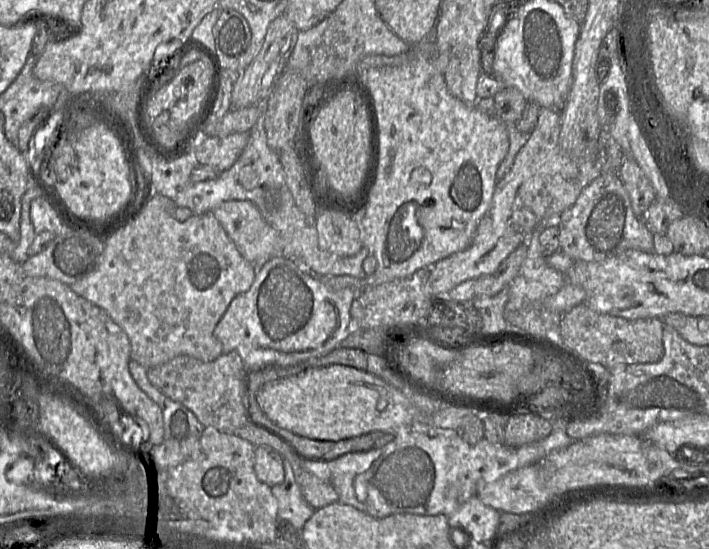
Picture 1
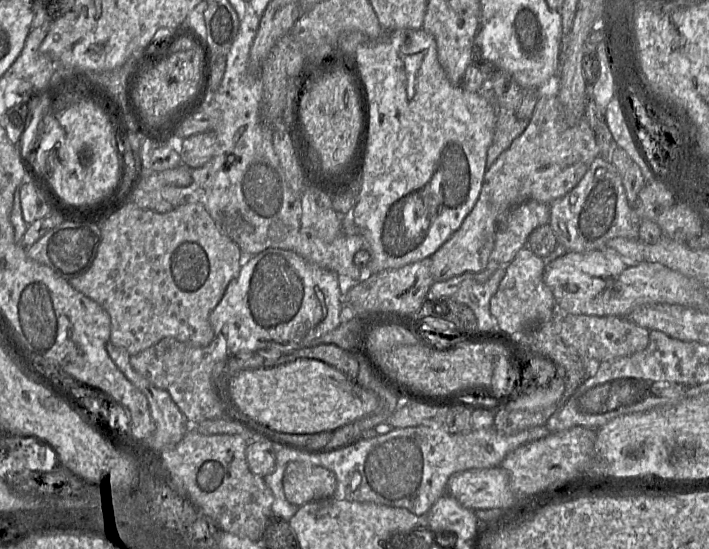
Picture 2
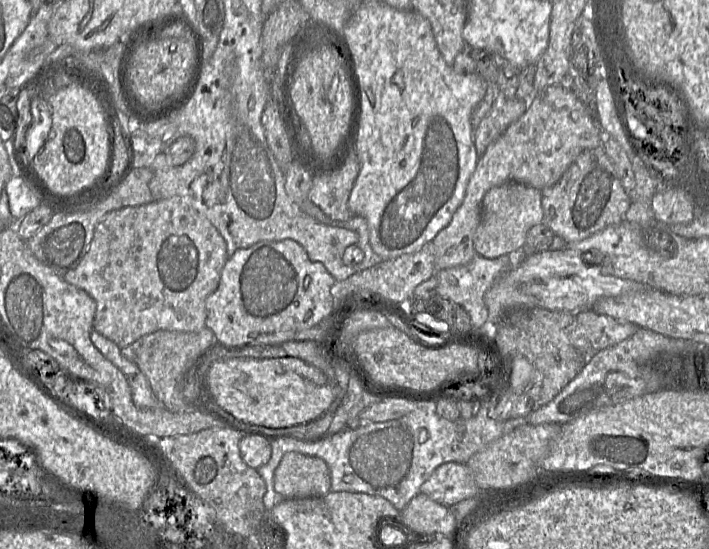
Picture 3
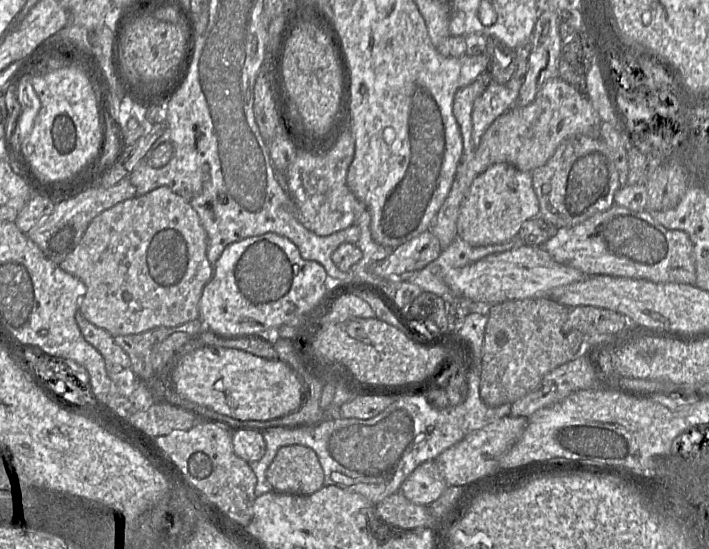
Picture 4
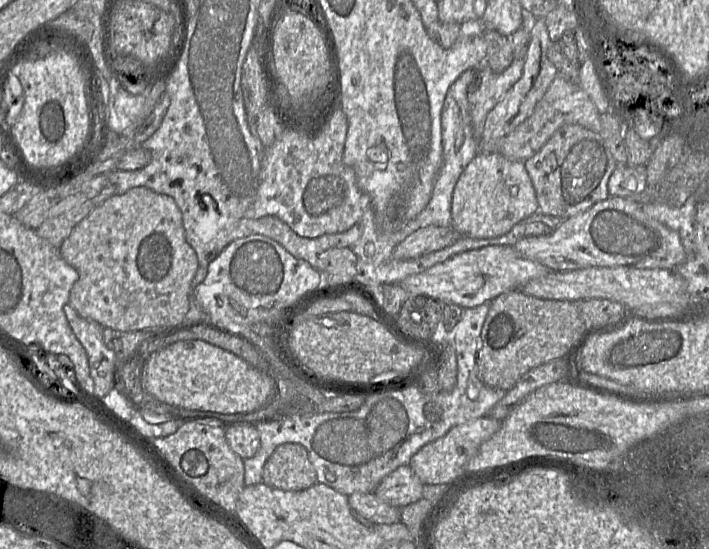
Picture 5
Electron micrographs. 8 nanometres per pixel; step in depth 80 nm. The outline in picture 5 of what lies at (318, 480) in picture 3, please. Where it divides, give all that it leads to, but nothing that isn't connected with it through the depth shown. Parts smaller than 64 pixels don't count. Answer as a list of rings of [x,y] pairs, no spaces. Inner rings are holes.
[[[296,443],[279,445],[266,461],[263,483],[284,491],[301,491],[318,483],[305,447]]]

